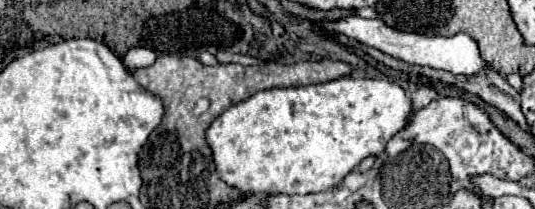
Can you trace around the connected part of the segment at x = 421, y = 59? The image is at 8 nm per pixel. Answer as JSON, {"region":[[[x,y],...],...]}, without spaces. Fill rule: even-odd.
{"region":[[[347,17],[335,23],[321,23],[325,29],[335,31],[335,33],[343,33],[351,39],[357,39],[369,47],[375,47],[383,53],[389,53],[395,59],[407,61],[411,65],[427,65],[433,69],[443,69],[455,75],[479,75],[481,71],[489,71],[485,59],[479,53],[479,45],[477,41],[469,35],[469,33],[457,33],[453,37],[441,37],[441,35],[423,35],[423,33],[413,33],[413,31],[401,31],[395,27],[389,27],[385,21],[381,19],[361,19],[361,17]]]}

